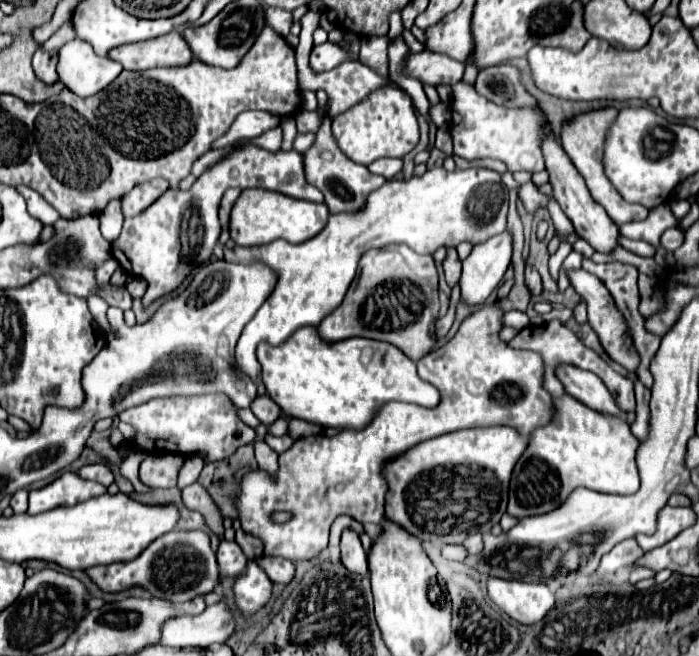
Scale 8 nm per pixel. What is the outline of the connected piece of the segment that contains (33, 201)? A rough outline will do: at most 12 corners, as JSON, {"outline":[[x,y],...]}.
{"outline":[[17,186],[27,202],[27,210],[43,225],[59,220],[53,206],[35,190]]}

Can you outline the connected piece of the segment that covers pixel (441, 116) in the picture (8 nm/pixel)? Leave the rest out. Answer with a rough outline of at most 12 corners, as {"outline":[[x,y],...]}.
{"outline":[[443,102],[431,106],[431,118],[443,128],[451,116]]}

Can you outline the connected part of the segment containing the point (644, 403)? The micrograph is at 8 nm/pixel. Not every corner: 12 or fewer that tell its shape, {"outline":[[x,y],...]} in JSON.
{"outline":[[635,380],[637,420],[631,432],[643,440],[649,432],[649,388]]}

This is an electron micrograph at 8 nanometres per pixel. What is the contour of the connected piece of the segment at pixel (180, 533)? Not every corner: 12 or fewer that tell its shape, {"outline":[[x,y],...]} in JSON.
{"outline":[[171,530],[123,564],[86,570],[103,592],[187,602],[219,586],[209,536]]}

